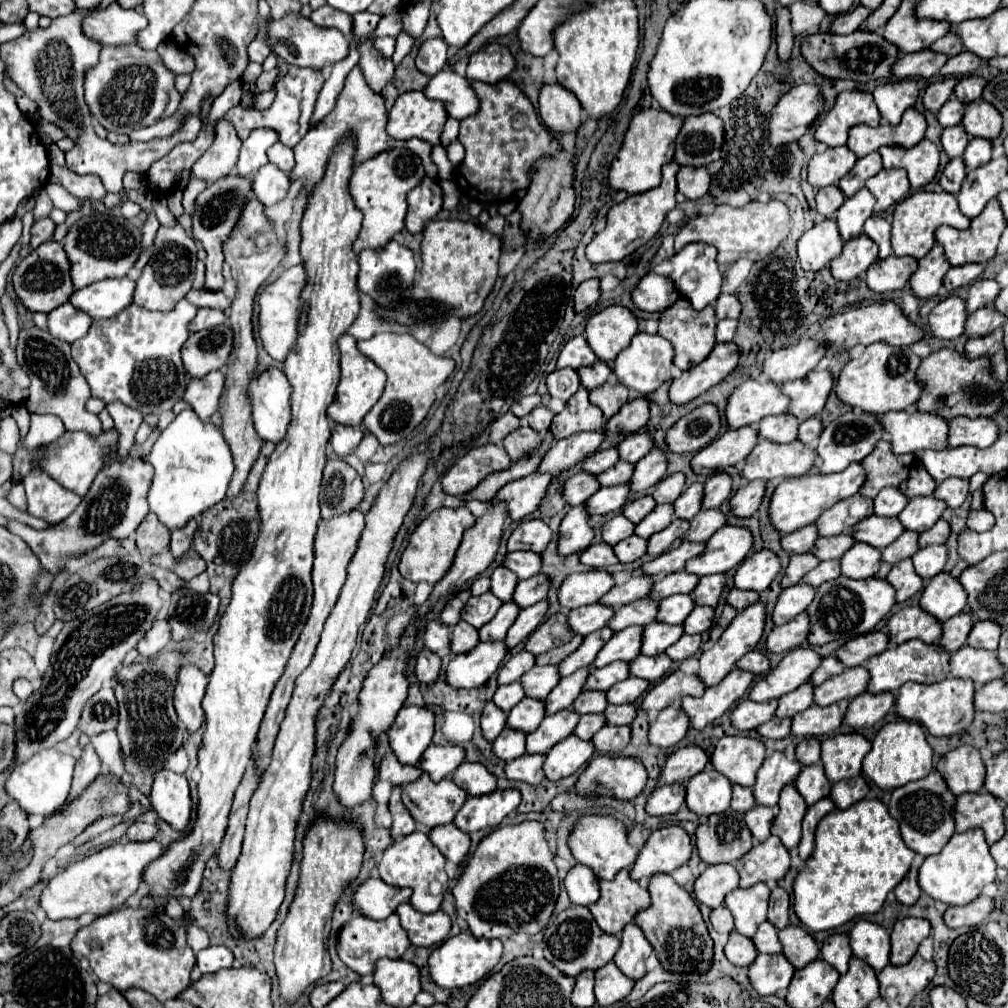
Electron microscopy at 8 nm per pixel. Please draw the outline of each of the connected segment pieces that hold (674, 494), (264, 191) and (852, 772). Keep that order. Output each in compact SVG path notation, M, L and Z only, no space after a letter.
M673 474L673 476L667 476L663 478L657 486L655 486L655 492L653 492L653 498L657 504L671 504L679 498L679 494L687 488L685 484L685 476L683 474Z
M265 164L253 176L253 194L265 204L273 206L281 202L291 186L291 178L287 172L281 172L275 164Z
M835 734L821 742L821 762L831 784L861 774L861 762L871 750L871 742L857 734Z

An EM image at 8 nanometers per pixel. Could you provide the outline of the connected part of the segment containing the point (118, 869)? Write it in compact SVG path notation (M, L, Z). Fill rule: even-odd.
M157 840L125 842L125 844L119 842L109 848L103 848L75 862L67 870L59 872L55 878L51 878L41 894L39 906L45 910L47 918L51 920L79 918L85 912L91 912L95 916L107 914L125 904L125 900L139 888L145 866L155 858L159 858L161 854L163 854L163 846Z

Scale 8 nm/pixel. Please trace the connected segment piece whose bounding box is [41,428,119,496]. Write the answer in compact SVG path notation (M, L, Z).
M115 428L103 430L99 438L91 438L91 434L83 434L83 432L65 432L65 436L55 440L53 444L47 444L47 452L45 458L41 458L41 466L67 490L73 490L75 494L83 496L87 494L97 472L103 470L105 458L113 456L113 448L117 448L117 440L119 440L119 432Z

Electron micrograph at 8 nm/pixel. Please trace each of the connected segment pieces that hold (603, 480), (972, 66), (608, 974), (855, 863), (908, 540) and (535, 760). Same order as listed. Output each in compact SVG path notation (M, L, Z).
M617 462L615 466L611 466L611 470L605 470L603 474L597 474L599 478L599 486L619 486L619 484L627 484L633 472L633 464L629 462Z
M961 52L961 54L949 58L939 74L941 76L965 76L965 74L973 74L979 68L979 64L981 64L981 60L975 58L975 54Z
M613 962L595 972L595 998L599 1006L611 1006L633 990L633 980L617 970Z
M863 798L847 810L833 810L819 822L815 832L815 850L795 878L793 910L799 920L813 932L837 928L855 916L875 914L883 906L887 894L909 872L913 856L915 852L907 848L901 838L899 822L889 816L889 808L881 800Z
M911 530L903 532L893 544L889 544L889 546L881 552L881 560L883 560L883 562L889 562L889 564L895 564L895 562L899 562L899 560L903 560L903 558L911 558L911 556L919 550L917 538L919 538L917 532L911 532Z
M523 754L511 762L507 762L505 766L505 776L507 780L519 780L519 782L527 782L531 786L539 784L545 774L543 774L543 756L541 754Z

